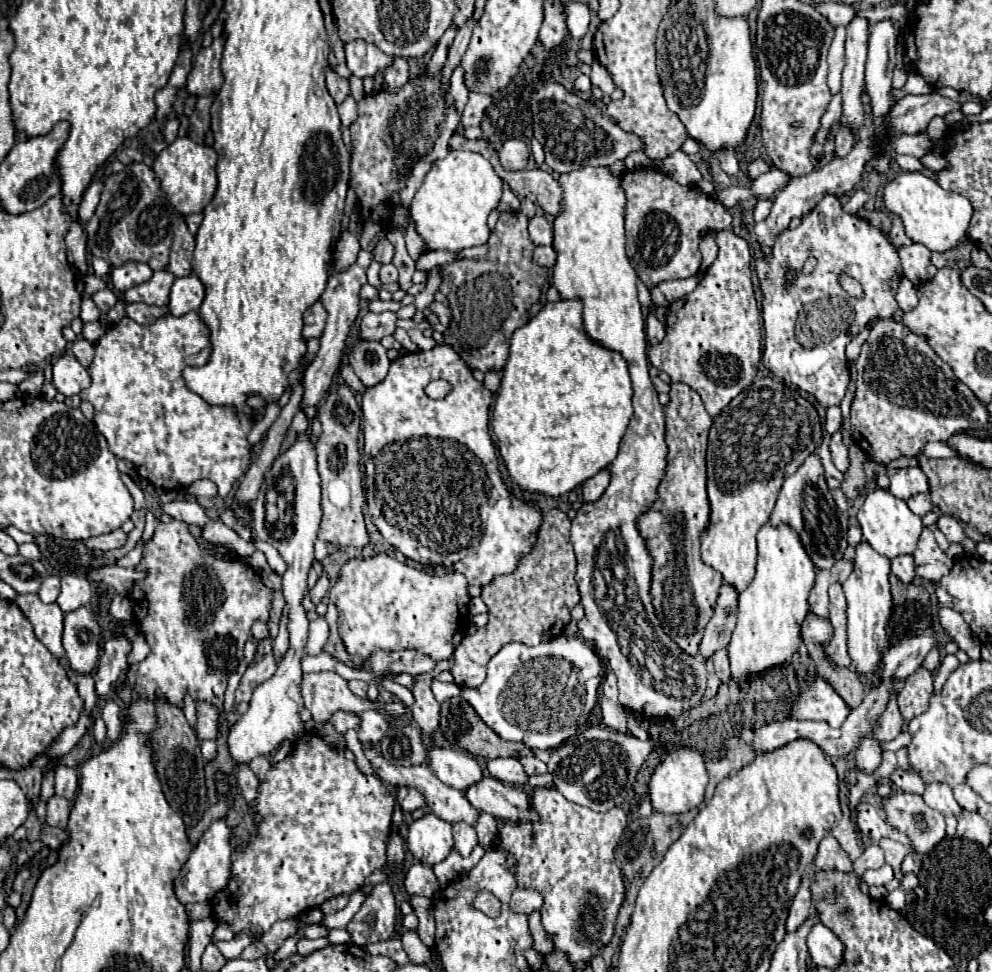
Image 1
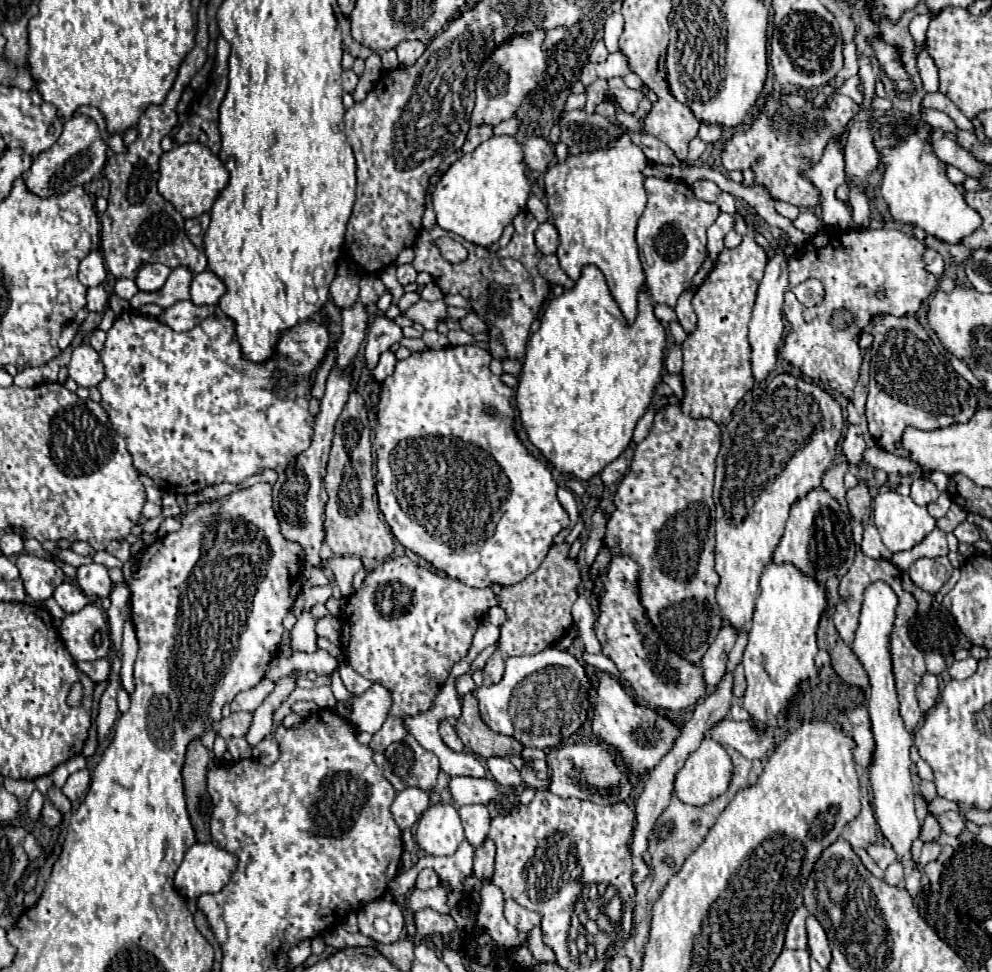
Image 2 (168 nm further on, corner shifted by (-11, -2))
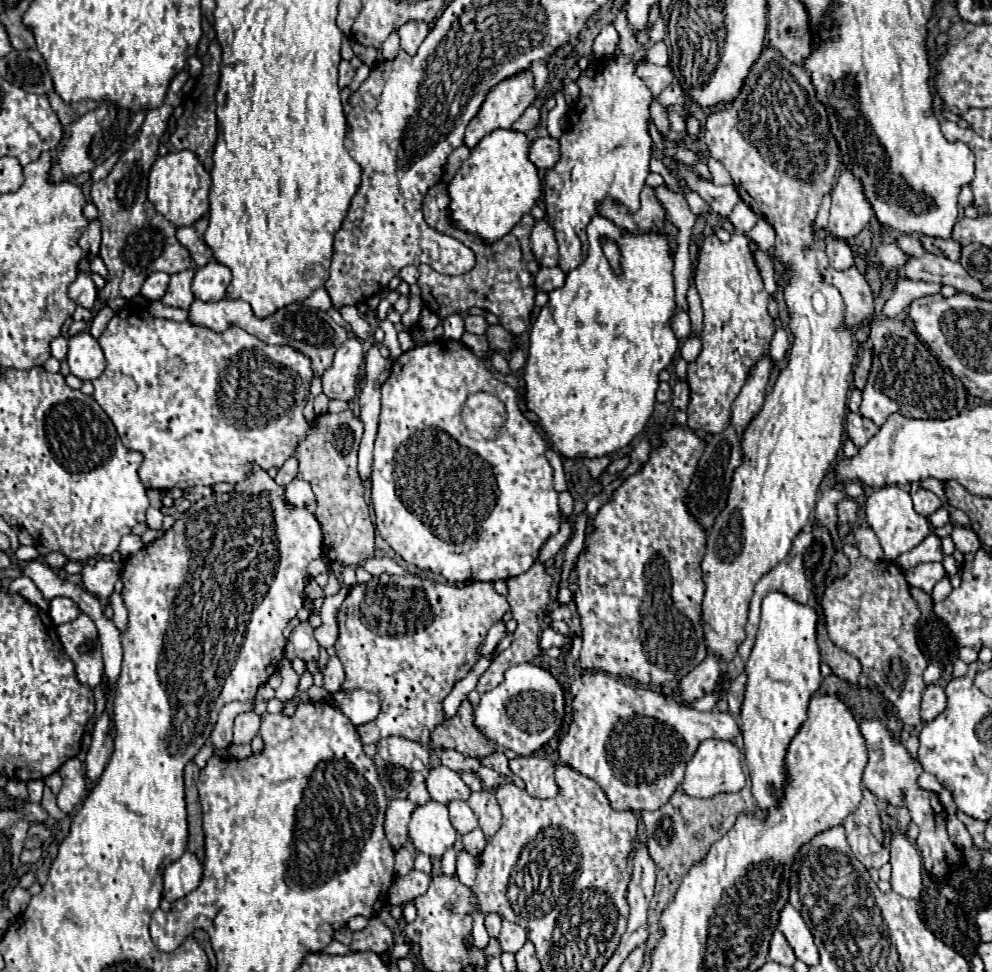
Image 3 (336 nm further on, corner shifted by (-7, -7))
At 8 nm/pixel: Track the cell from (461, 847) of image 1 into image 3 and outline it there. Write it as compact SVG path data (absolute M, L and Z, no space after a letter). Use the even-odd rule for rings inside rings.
M454 800L454 802L448 804L448 808L450 808L452 826L456 828L458 834L468 834L468 832L472 832L472 830L478 828L478 818L476 818L474 810L466 802Z

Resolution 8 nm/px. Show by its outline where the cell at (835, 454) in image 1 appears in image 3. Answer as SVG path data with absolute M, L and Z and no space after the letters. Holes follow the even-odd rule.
M848 414L846 416L846 432L848 432L848 438L858 446L862 448L876 432L878 432L878 426L868 420L868 418L862 418L860 414Z

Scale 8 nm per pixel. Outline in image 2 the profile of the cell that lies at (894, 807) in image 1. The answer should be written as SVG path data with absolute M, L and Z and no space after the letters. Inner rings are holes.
M946 811L944 815L938 817L938 821L940 821L940 827L944 829L946 835L954 835L956 837L956 835L960 835L964 831L964 819L954 811Z

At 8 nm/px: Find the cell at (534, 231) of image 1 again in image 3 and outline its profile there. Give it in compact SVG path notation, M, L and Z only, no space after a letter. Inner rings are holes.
M546 220L536 222L530 236L530 248L542 266L558 266L558 244Z

